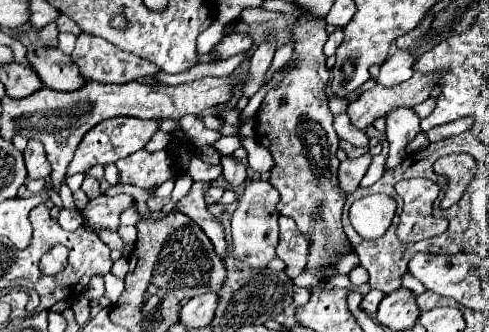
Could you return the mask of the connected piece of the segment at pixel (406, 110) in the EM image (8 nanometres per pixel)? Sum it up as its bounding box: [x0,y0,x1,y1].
[387,107,421,167]

